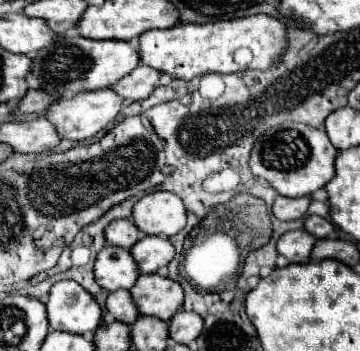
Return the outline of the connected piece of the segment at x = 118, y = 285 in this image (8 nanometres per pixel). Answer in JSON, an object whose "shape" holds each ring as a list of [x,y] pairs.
{"shape":[[[106,245],[96,257],[94,275],[100,287],[108,291],[118,291],[132,289],[136,279],[140,277],[140,269],[128,249]]]}

